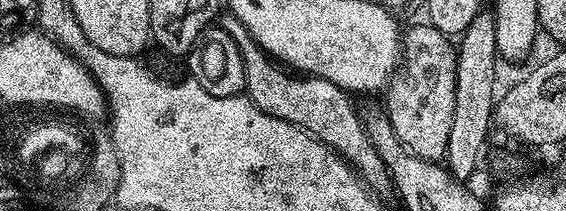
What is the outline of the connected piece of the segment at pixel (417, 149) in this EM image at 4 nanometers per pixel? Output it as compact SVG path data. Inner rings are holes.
M421 22L402 36L402 59L388 81L386 115L394 134L408 151L423 160L440 162L448 155L450 126L454 122L457 45L443 32Z

